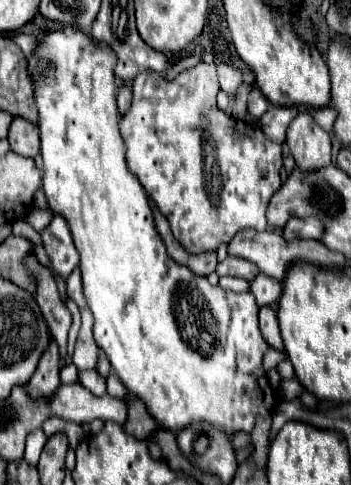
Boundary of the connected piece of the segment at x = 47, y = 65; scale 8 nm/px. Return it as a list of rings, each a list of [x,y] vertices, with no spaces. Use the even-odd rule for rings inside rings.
[[[66,25],[58,31],[42,33],[36,39],[34,53],[28,59],[28,77],[34,85],[34,101],[38,107],[38,127],[40,127],[40,139],[42,139],[40,153],[44,157],[44,169],[42,169],[44,187],[42,189],[46,193],[50,209],[68,221],[76,249],[80,253],[84,295],[86,295],[88,307],[94,313],[94,339],[96,339],[98,347],[110,359],[112,369],[116,371],[118,379],[128,389],[128,393],[144,401],[150,417],[162,429],[180,433],[180,431],[188,429],[192,423],[208,423],[214,429],[220,429],[220,433],[224,433],[228,439],[232,439],[238,431],[244,431],[250,435],[252,429],[256,427],[258,419],[266,419],[272,415],[270,407],[276,407],[276,399],[278,399],[268,377],[266,377],[266,369],[264,369],[264,361],[262,361],[264,353],[268,351],[268,343],[264,341],[264,337],[258,329],[258,305],[256,305],[252,293],[232,293],[232,291],[224,291],[220,285],[212,287],[206,277],[196,277],[188,267],[178,265],[166,253],[164,243],[154,229],[154,217],[152,217],[150,203],[148,203],[148,195],[146,195],[144,187],[140,185],[140,181],[126,167],[124,143],[122,143],[120,129],[118,129],[120,115],[118,115],[118,107],[116,107],[116,77],[112,73],[114,65],[116,65],[116,55],[108,49],[108,45],[96,45],[96,41],[92,41],[92,37],[88,37],[78,25]],[[36,69],[40,69],[40,73],[44,73],[44,77],[40,77],[40,81],[36,81]]]

